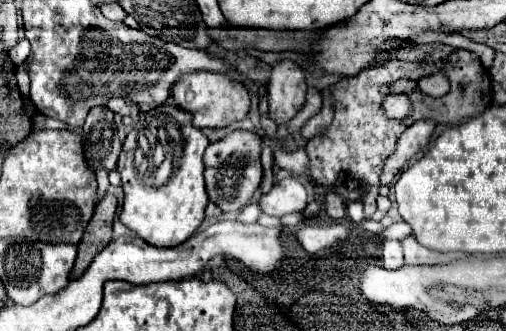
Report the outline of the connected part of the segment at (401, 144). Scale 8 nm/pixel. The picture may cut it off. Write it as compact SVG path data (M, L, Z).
M417 121L415 125L405 129L405 133L397 141L397 149L395 149L393 157L389 157L389 161L385 161L385 171L381 173L381 185L387 185L387 187L393 185L395 177L405 169L405 165L419 151L425 149L433 129L435 129L433 121Z

